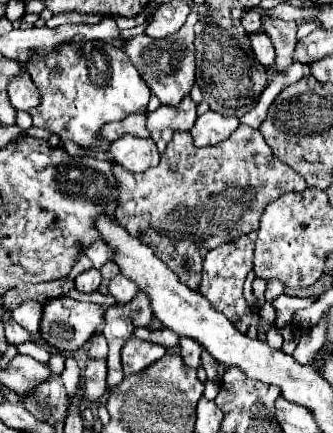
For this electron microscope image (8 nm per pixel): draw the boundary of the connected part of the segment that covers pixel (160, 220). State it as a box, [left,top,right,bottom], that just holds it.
[113,126,307,290]

